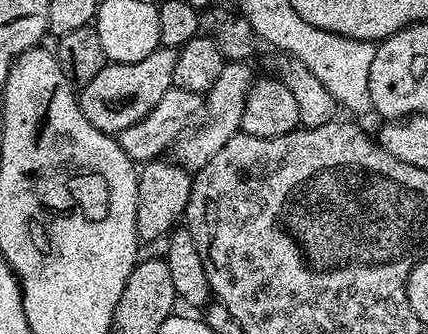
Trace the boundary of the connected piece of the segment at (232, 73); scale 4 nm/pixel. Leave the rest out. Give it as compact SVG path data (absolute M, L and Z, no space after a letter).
M249 61L226 62L223 65L216 84L212 84L212 88L204 95L206 123L203 126L195 125L172 147L172 158L178 165L185 166L191 172L197 172L200 168L204 168L204 164L208 164L208 160L212 160L212 156L216 156L216 152L220 152L220 148L224 148L224 144L228 144L228 140L232 140L234 134L241 131L246 97L256 81L256 73L254 74L250 65Z

